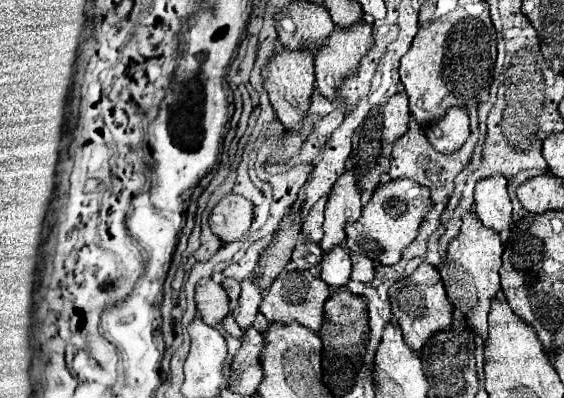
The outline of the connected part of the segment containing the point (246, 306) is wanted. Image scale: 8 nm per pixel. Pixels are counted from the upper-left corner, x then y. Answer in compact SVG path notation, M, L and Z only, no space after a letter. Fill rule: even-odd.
M243 280L241 286L243 286L243 290L241 290L241 296L239 296L239 304L233 310L233 318L237 320L239 328L245 332L255 322L255 316L259 312L259 304L261 304L263 294L251 280Z

